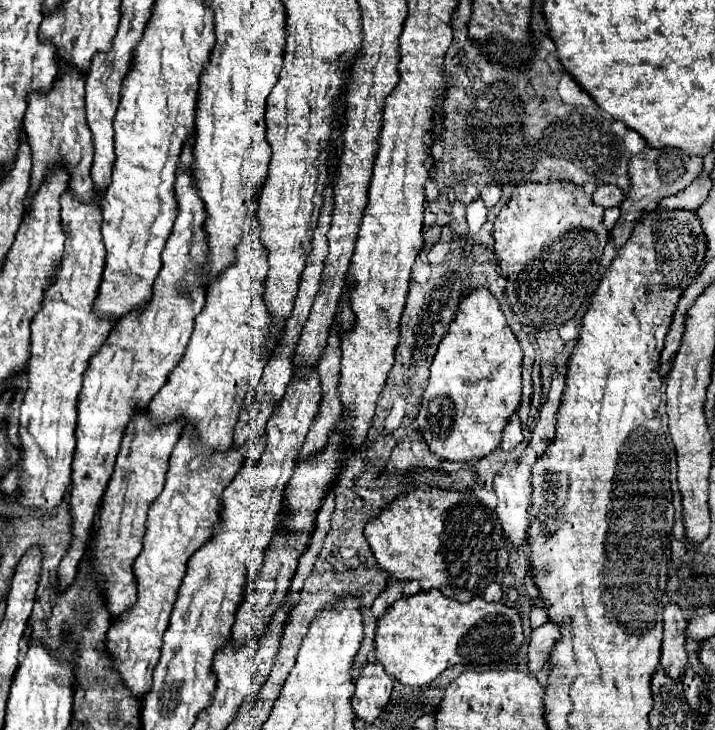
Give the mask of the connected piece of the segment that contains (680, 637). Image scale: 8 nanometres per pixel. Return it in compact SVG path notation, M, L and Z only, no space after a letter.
M670 601L664 607L662 619L664 619L664 639L662 639L660 667L666 669L666 673L674 681L680 681L684 675L684 667L686 667L686 647L684 647L686 617L684 617L682 609Z

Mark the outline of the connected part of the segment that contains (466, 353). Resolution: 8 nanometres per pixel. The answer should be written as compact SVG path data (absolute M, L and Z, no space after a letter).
M476 289L470 295L466 295L458 305L456 319L450 323L448 333L438 345L438 351L430 367L430 379L416 417L416 427L434 455L450 463L472 463L480 461L482 457L490 455L494 449L500 447L502 431L508 425L510 415L518 411L522 401L520 363L520 343L506 325L506 317L500 311L496 297L486 289Z

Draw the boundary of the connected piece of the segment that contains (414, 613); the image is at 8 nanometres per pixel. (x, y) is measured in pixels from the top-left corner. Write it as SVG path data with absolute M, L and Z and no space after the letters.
M432 589L398 599L378 619L376 659L400 683L420 687L436 679L450 665L498 667L502 661L516 657L522 643L522 619L514 607L486 603L482 597L460 603Z

